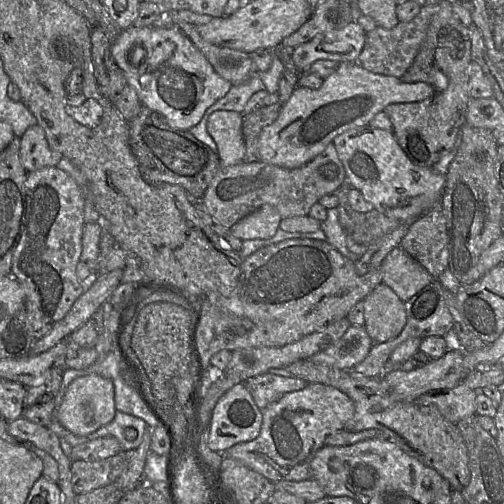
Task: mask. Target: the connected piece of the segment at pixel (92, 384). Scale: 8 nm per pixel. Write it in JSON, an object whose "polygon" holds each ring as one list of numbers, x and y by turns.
{"polygon":[[87,375,78,377,69,384,58,410,57,419,74,435,87,436,111,422,115,412,112,381,98,375]]}

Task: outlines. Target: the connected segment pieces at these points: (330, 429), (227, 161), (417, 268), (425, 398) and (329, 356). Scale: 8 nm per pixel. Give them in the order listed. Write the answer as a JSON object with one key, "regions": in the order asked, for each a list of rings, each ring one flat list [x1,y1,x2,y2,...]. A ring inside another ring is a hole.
{"regions":[[[309,383,262,410,260,433,254,440,238,443,221,454,241,461,273,483,311,479,310,463,315,453,327,436,344,429,353,414,354,403,347,395,328,385]],[[229,110,215,111,208,118,207,131,217,145,222,165,231,166,244,159,242,120,241,113]],[[401,247,394,248,387,255,380,269,382,283,390,287,403,302,437,280]],[[459,385,454,389,423,394,415,403,423,406,436,406,447,421,456,425,466,417,477,415,476,397,478,392,480,391]],[[350,326,345,334,333,345,310,358,311,362,341,370,352,370,364,361,374,342,364,326]]]}

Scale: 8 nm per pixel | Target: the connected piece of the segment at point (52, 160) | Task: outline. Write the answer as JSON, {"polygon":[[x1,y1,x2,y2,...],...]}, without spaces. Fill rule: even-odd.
{"polygon":[[38,124,28,127,20,137,20,160,27,172,56,166,62,157,50,148,45,131]]}

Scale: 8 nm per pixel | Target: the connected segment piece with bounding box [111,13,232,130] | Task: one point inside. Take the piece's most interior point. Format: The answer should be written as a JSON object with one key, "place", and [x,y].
{"place":[171,75]}

